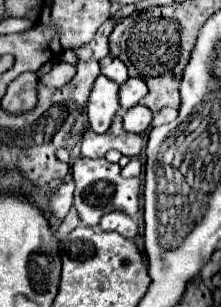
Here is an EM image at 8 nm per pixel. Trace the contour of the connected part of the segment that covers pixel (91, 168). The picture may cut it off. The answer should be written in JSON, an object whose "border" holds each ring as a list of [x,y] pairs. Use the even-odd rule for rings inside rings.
{"border":[[[79,157],[73,167],[73,181],[75,181],[75,193],[73,193],[73,207],[79,213],[81,223],[95,227],[99,225],[101,217],[111,211],[123,211],[127,215],[137,215],[139,213],[139,191],[141,191],[141,181],[139,177],[133,179],[123,179],[121,177],[121,167],[117,163],[109,163],[107,159],[87,159]]]}

